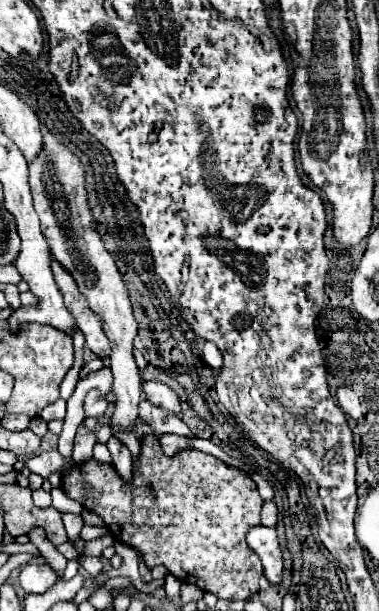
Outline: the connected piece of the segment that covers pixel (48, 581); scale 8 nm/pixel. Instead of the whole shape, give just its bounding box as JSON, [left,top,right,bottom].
[19,563,59,593]

